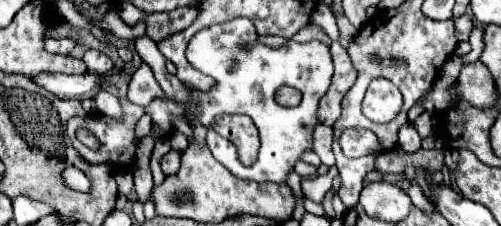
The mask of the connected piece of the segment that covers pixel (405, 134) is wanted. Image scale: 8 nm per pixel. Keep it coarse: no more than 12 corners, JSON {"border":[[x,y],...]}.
{"border":[[412,122],[400,127],[398,146],[408,153],[421,148]]}

